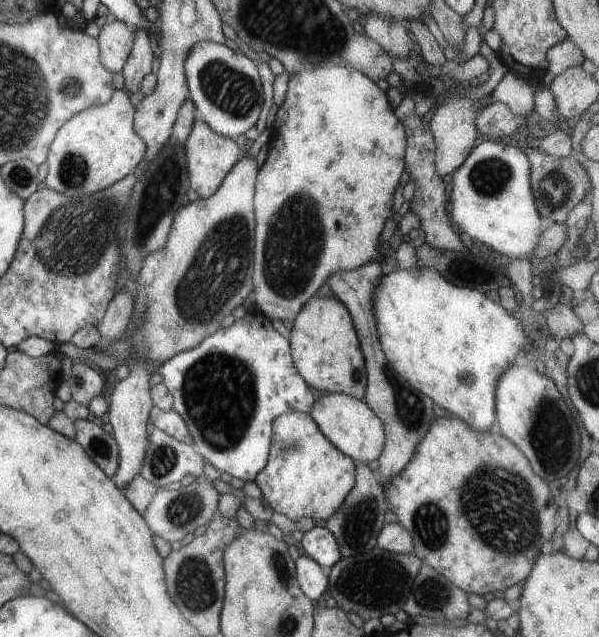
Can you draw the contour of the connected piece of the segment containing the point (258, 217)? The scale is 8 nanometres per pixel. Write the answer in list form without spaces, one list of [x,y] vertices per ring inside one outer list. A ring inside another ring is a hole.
[[[334,66],[329,68],[313,67],[289,75],[288,88],[284,101],[275,114],[275,119],[270,127],[270,137],[266,145],[267,155],[258,167],[255,177],[253,193],[253,212],[255,219],[254,237],[252,244],[252,297],[256,310],[272,319],[293,320],[300,308],[315,295],[316,290],[326,283],[327,279],[336,272],[350,271],[359,268],[370,260],[375,260],[378,255],[378,235],[386,218],[392,215],[392,193],[398,185],[400,173],[405,169],[405,131],[400,120],[394,115],[393,109],[388,104],[386,94],[382,92],[369,77],[350,66]]]

